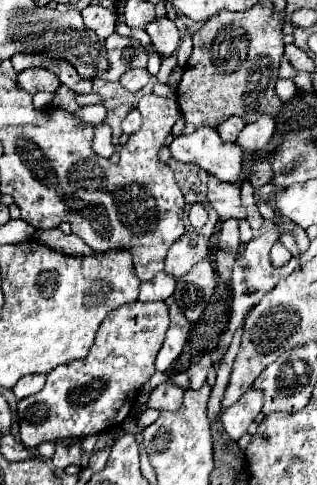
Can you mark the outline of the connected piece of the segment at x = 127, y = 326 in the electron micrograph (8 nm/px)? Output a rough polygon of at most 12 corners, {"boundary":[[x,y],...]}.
{"boundary":[[168,305],[110,311],[84,359],[18,401],[26,447],[120,425]]}

